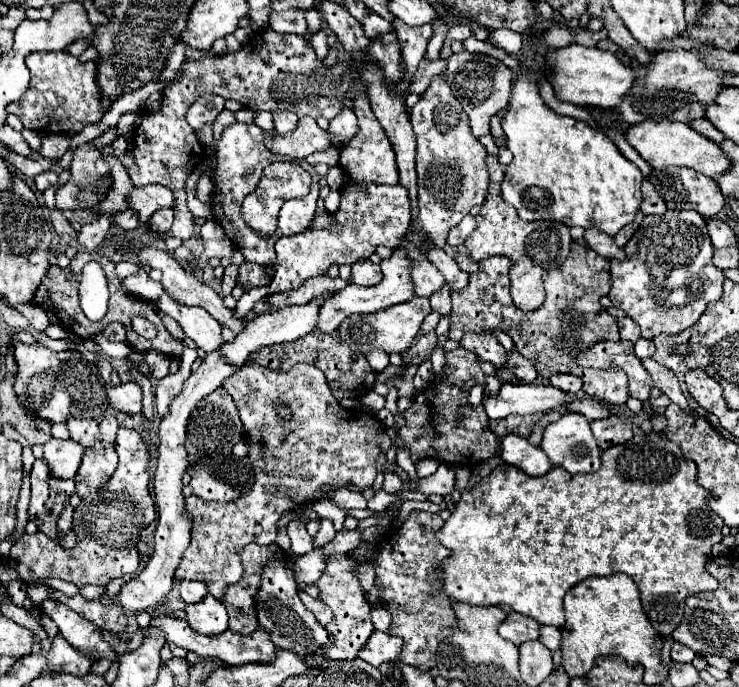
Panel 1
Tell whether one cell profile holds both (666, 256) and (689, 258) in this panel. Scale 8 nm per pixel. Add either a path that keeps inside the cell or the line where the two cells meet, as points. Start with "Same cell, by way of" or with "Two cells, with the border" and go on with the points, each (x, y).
Same cell, by way of (678, 260)

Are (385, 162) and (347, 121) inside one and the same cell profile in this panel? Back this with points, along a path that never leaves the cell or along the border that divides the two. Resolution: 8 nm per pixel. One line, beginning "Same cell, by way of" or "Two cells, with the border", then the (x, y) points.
Two cells, with the border (340, 148), (343, 145), (347, 145), (359, 133), (358, 117), (353, 110)

